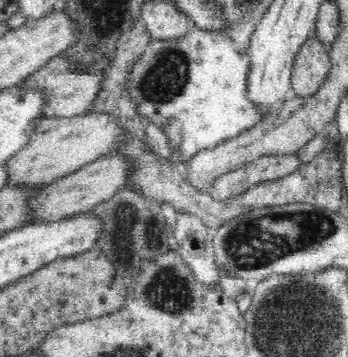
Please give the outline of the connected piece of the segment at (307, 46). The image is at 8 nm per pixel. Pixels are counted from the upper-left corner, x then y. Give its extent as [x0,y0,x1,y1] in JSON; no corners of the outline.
[290,34,332,96]

